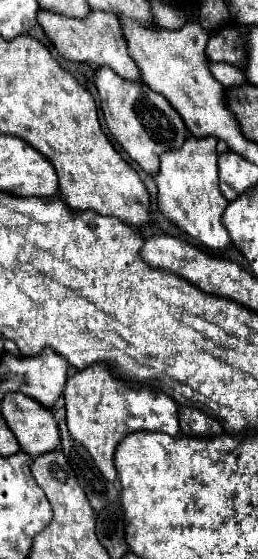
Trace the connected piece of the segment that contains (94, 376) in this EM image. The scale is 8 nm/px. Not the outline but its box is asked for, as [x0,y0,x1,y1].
[65,364,179,482]

